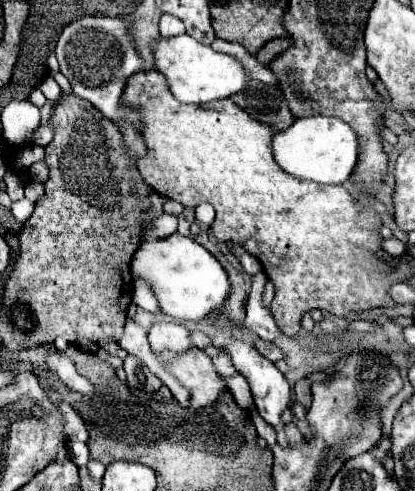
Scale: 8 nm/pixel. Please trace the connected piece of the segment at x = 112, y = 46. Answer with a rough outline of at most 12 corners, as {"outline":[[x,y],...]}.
{"outline":[[84,16],[56,44],[76,96],[144,154],[126,80],[142,70],[130,18]]}

